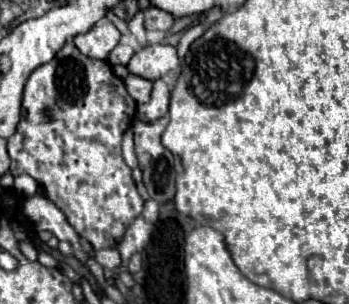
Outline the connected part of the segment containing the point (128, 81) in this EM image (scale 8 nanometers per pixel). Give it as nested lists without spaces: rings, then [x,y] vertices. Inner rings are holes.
[[[128,74],[128,76],[124,78],[124,84],[126,84],[128,94],[130,94],[138,104],[142,104],[142,96],[146,96],[146,91],[150,92],[152,89],[151,81],[140,78],[140,76],[136,76],[136,74]]]

